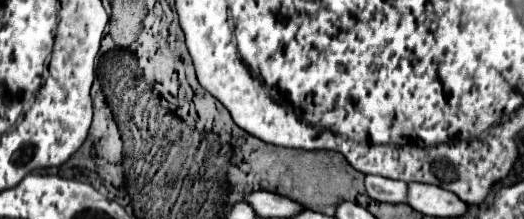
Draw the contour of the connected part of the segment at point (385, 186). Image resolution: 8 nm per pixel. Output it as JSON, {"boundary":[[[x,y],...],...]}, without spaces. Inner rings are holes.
{"boundary":[[[366,175],[366,193],[380,203],[406,203],[406,183],[380,175]]]}

